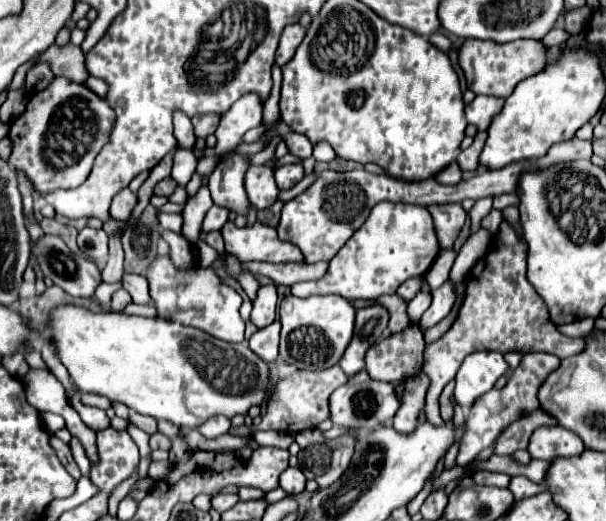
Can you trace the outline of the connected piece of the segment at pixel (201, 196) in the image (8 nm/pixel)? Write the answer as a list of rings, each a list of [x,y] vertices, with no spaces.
[[[201,187],[183,208],[183,229],[181,233],[191,239],[193,243],[197,243],[199,239],[199,231],[201,231],[201,223],[205,219],[205,213],[209,211],[209,207],[213,205],[211,195],[207,191],[207,187]]]

